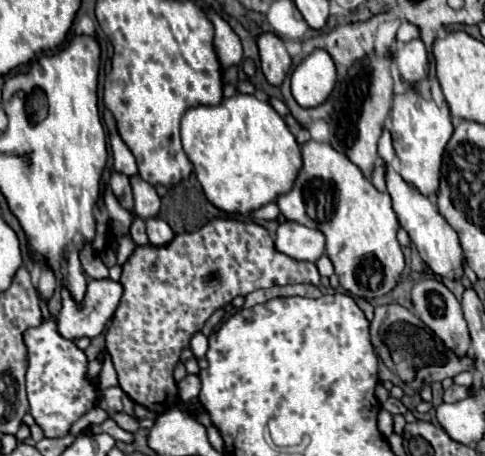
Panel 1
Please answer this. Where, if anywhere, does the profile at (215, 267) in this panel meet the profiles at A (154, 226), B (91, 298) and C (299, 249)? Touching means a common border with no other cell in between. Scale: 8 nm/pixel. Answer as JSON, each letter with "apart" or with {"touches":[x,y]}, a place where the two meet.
{"A":{"touches":[162,244]},"B":{"touches":[117,307]},"C":{"touches":[287,254]}}

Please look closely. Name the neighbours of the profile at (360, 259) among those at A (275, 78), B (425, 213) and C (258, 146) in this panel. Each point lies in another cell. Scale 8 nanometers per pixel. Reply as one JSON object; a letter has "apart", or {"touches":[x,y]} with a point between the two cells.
{"A":"apart","B":{"touches":[393,209]},"C":{"touches":[297,175]}}

